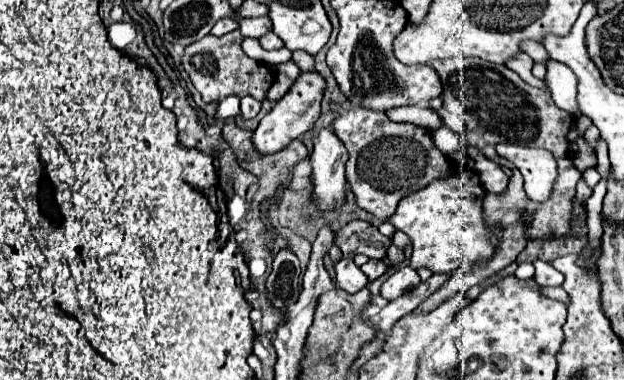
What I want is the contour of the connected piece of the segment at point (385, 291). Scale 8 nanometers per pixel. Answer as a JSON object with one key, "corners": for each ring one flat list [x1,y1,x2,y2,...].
{"corners":[[402,265,394,273,390,273,390,277,382,283,380,295,386,297,388,301,392,301,392,299,400,297,402,293,406,293,408,289,414,289,418,283,420,283,420,277,418,277,416,269,410,265]]}

